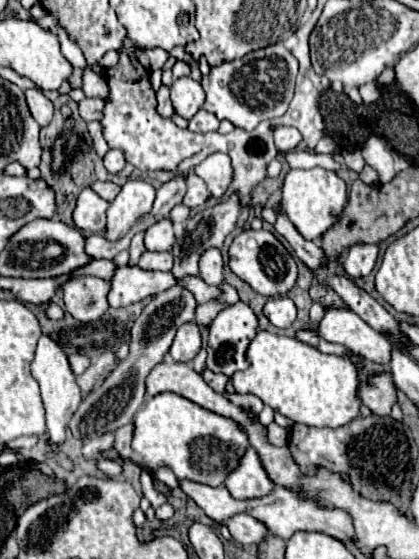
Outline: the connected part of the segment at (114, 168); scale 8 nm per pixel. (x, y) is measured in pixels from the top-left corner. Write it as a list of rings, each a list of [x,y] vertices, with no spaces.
[[[108,150],[108,154],[104,156],[104,166],[110,174],[118,174],[124,168],[124,164],[126,164],[126,160],[124,160],[122,152],[118,152],[118,150]]]

